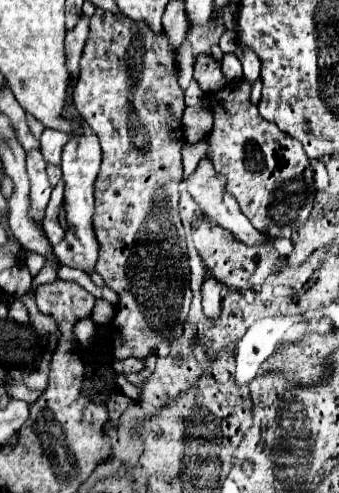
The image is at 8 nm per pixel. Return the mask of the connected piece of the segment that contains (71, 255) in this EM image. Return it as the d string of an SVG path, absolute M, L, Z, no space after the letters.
M84 124L82 136L72 136L62 152L62 178L66 182L66 190L64 190L66 236L58 246L54 246L54 252L62 264L66 264L70 268L80 268L86 274L96 272L96 262L98 262L98 252L100 252L100 244L96 240L94 226L92 226L94 182L96 182L96 176L100 170L100 160L102 160L102 150L100 150L98 138L88 128L88 124Z

